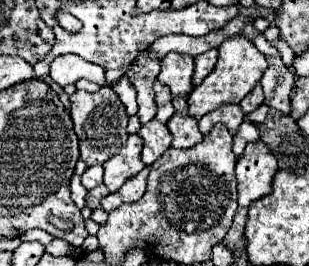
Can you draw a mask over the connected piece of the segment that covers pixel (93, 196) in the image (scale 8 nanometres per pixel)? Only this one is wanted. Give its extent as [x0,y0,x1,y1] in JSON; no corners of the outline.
[86,183,110,211]

